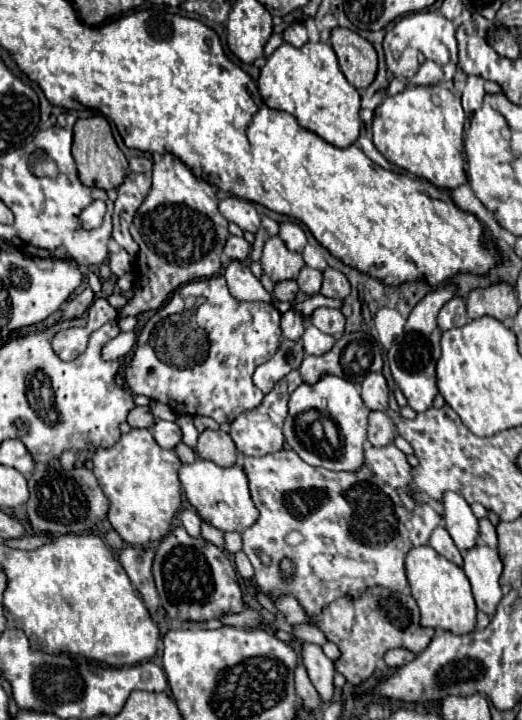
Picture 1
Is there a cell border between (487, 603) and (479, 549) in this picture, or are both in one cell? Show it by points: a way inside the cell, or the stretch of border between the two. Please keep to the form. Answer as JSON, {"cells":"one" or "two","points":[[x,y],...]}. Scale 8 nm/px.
{"cells":"one","points":[[489,576]]}

